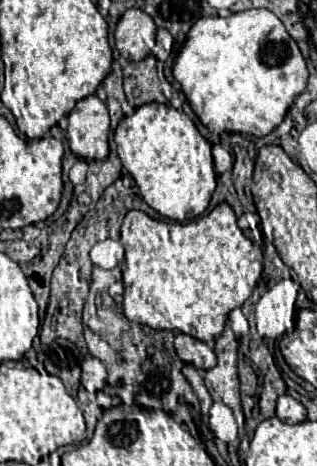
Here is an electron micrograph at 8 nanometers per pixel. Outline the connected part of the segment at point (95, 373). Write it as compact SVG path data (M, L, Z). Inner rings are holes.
M86 356L82 360L82 386L88 392L98 392L102 390L106 384L106 366L94 358L94 356Z

